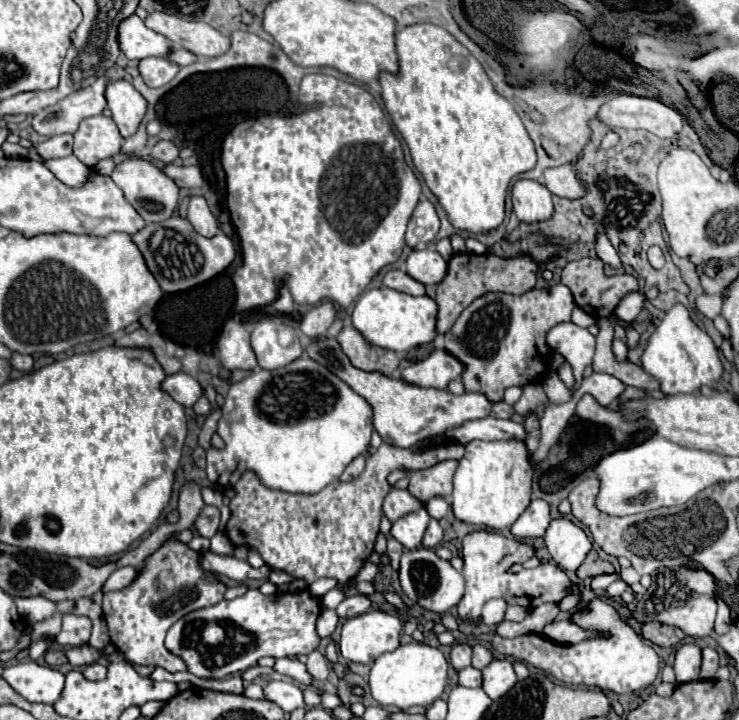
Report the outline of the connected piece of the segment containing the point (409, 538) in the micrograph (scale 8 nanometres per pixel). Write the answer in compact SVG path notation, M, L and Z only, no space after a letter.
M421 506L419 510L415 510L415 512L399 518L397 522L393 522L391 536L397 538L405 548L413 550L413 548L417 548L421 544L429 520L431 520L431 516L429 516L427 508Z

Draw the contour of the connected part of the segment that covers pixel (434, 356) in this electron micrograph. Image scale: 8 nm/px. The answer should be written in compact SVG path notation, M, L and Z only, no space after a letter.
M445 350L431 352L429 358L412 362L401 370L401 380L413 386L423 388L447 388L447 384L461 376L461 362L457 358L449 358Z

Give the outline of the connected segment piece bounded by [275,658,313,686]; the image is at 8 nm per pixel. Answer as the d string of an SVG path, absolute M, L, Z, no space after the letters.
M279 658L275 662L275 670L285 676L291 676L293 680L301 680L301 684L305 686L313 686L313 676L307 672L305 664L299 662L297 658Z

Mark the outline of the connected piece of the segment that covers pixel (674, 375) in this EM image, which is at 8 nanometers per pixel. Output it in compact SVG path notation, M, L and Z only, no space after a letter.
M675 304L649 336L641 354L641 368L659 382L659 390L663 394L693 394L703 384L719 382L723 374L713 340L691 320L683 304Z

